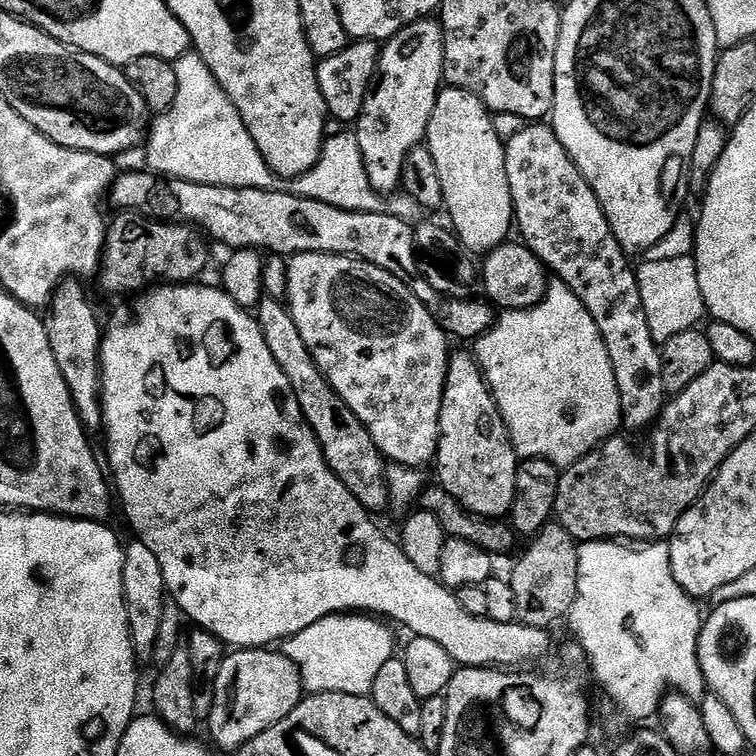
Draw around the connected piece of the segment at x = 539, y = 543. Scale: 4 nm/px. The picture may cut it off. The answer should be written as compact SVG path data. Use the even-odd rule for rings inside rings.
M549 522L538 535L531 537L529 544L532 545L521 554L510 575L516 620L526 626L548 630L555 620L563 621L574 606L580 549L577 541L558 522Z

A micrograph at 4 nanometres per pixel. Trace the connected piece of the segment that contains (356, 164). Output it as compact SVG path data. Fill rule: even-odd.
M352 134L329 135L320 151L320 160L306 175L291 181L290 188L297 196L305 196L350 212L378 212L382 208L381 197L370 186L370 178L366 178L366 166L362 162L356 137Z

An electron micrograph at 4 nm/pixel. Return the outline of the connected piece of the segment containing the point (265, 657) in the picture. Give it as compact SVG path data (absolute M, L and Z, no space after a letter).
M241 648L225 655L222 670L214 686L214 706L210 710L206 727L212 740L228 754L235 753L246 742L258 738L270 726L282 722L290 710L304 699L304 683L283 651L266 648Z

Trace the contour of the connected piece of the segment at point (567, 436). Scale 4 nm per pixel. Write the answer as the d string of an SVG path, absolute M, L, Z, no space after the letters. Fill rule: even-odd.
M553 279L549 283L548 293L538 306L513 312L501 311L492 331L475 340L474 355L492 389L512 444L521 457L549 460L563 470L621 431L620 399L614 382L614 366L610 366L610 354L606 354L594 318L590 318L586 306L582 306L561 280Z

